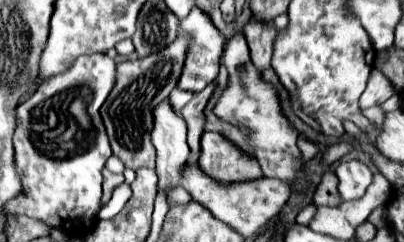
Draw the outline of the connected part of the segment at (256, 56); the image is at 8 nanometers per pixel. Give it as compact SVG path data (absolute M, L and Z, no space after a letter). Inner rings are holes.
M252 20L244 26L244 36L250 48L250 58L258 72L264 72L270 68L276 32L278 30L274 30L274 26L252 22Z

